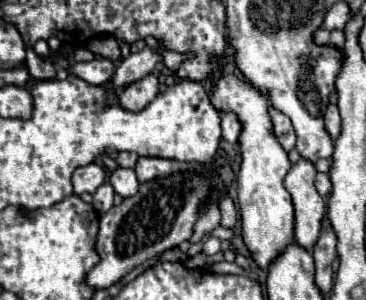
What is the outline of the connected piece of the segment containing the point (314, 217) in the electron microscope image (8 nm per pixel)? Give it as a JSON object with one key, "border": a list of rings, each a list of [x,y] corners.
{"border":[[[300,158],[284,178],[284,188],[290,192],[294,204],[294,238],[306,250],[314,248],[324,216],[324,200],[314,188],[314,176],[314,164]]]}

